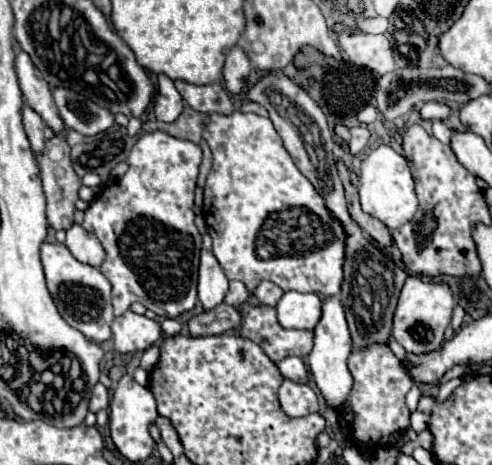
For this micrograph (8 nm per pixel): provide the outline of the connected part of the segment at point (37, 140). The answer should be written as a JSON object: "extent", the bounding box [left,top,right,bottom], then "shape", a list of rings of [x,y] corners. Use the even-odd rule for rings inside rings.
{"extent":[21,106,45,154],"shape":[[[23,106],[21,110],[23,114],[23,126],[25,126],[25,132],[27,132],[27,138],[31,142],[31,148],[35,150],[35,154],[41,154],[43,152],[43,144],[45,144],[45,138],[43,138],[43,120],[39,118],[39,114],[35,114],[35,110],[31,110],[31,106]]]}

